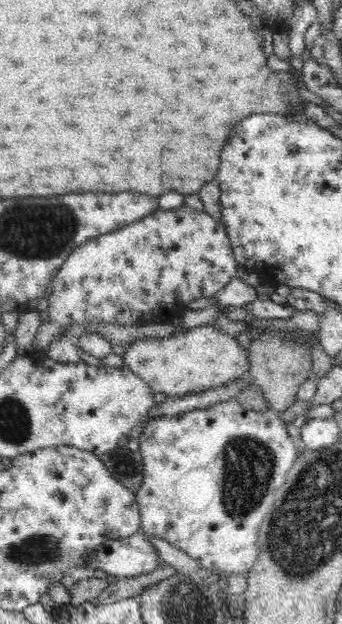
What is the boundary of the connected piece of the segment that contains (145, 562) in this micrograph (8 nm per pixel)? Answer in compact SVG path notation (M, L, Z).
M141 532L125 539L106 541L88 557L86 567L102 569L116 577L136 577L152 573L161 563L154 544Z

